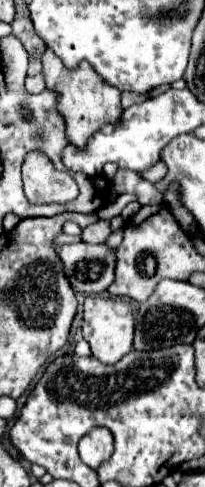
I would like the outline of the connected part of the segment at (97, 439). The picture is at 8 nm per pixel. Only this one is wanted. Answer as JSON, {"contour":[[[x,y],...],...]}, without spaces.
{"contour":[[[104,426],[92,428],[90,432],[86,432],[78,444],[78,452],[84,464],[88,464],[90,468],[98,468],[102,462],[106,462],[112,456],[112,446],[114,438],[112,432]]]}

